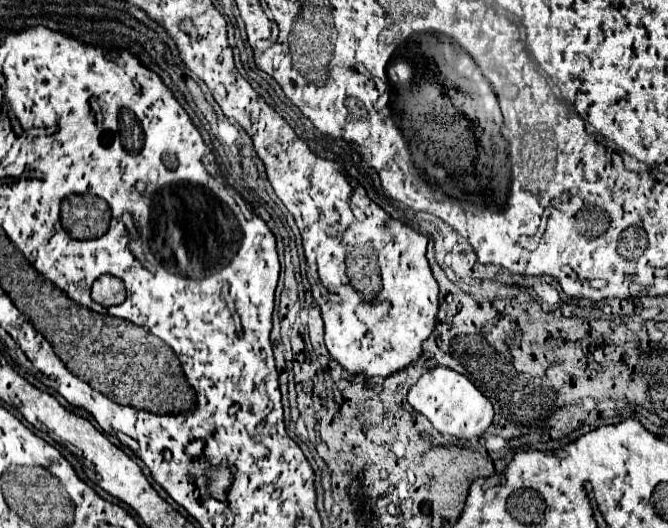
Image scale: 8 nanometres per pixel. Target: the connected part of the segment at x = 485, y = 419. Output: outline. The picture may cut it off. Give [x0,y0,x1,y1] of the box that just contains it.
[408,366,494,442]

